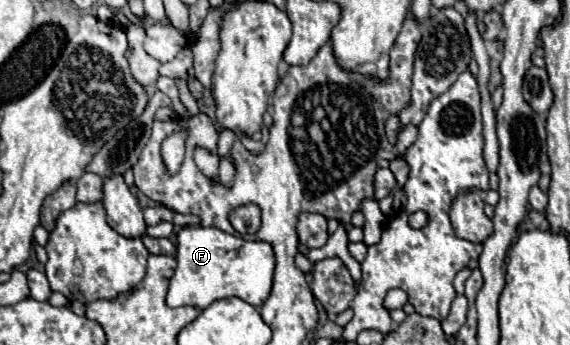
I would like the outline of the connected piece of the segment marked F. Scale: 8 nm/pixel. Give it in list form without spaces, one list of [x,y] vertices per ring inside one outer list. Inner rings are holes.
[[[184,226],[178,232],[176,270],[170,278],[166,304],[172,308],[194,306],[204,310],[214,300],[236,296],[254,308],[260,308],[272,290],[274,252],[268,242],[248,242],[228,232],[190,232]]]

